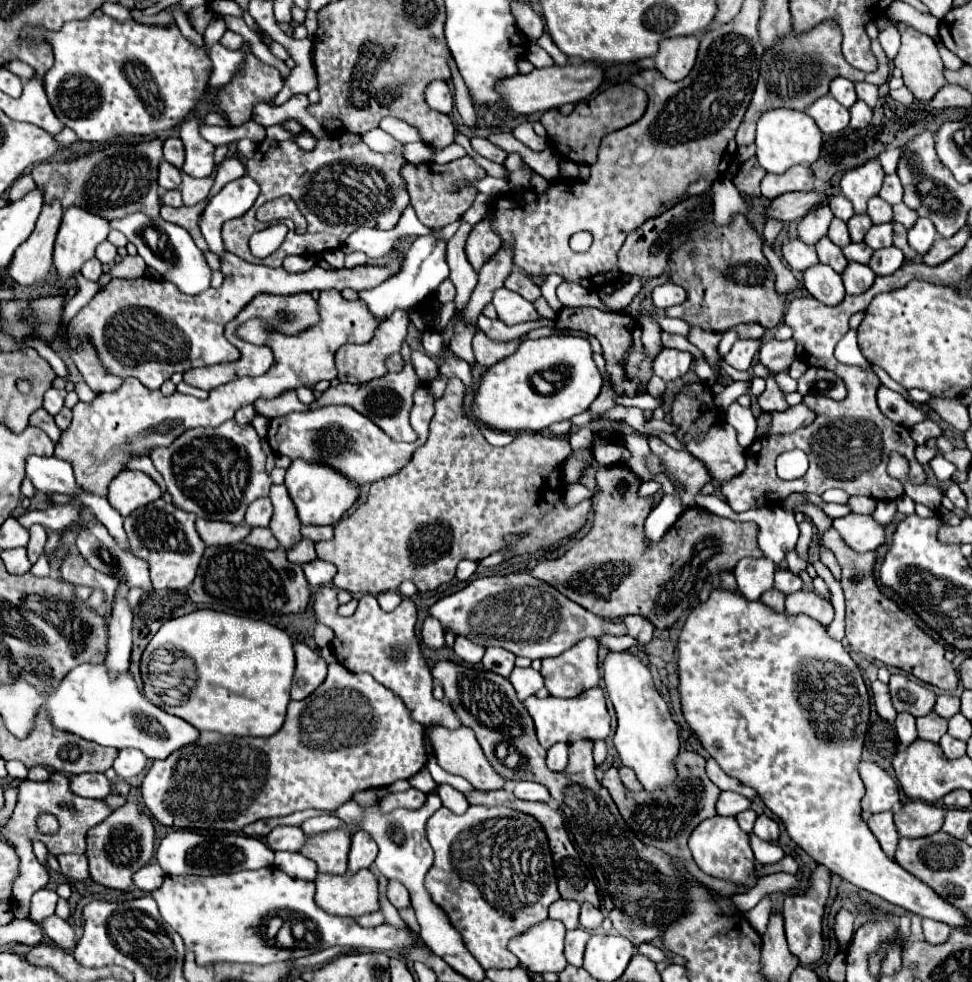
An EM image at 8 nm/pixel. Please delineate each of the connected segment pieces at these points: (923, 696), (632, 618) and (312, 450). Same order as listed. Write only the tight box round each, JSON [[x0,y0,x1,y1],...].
[[889,675,937,717],[623,615,655,645],[269,385,435,485]]

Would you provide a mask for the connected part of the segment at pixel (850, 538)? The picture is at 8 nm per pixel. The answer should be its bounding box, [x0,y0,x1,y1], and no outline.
[833,513,885,553]

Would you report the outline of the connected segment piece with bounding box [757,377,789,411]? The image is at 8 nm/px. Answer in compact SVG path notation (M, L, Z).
M769 377L767 379L767 387L765 387L765 391L759 395L759 407L763 409L763 411L783 411L783 409L787 409L789 405L785 403L785 399L783 399L783 393L781 393L781 389L777 387L777 383Z

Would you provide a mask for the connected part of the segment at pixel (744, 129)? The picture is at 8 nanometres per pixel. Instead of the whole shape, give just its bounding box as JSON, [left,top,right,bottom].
[735,21,889,147]

